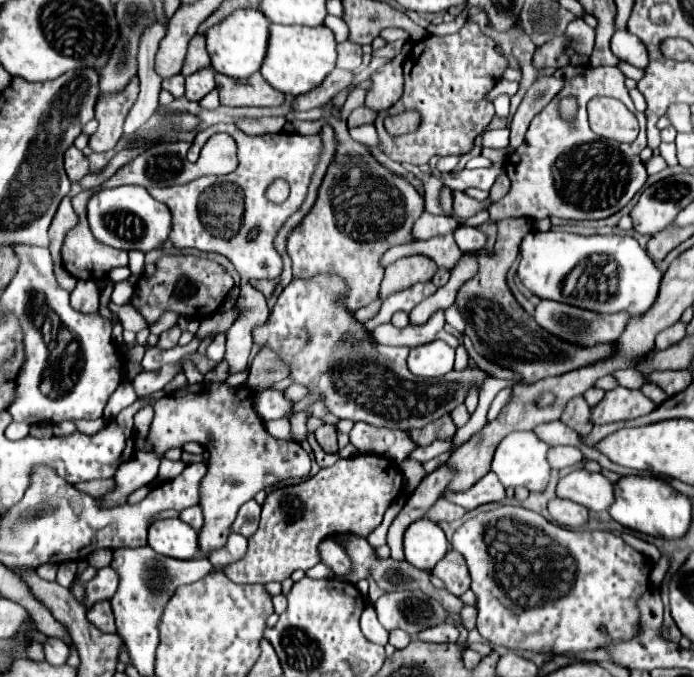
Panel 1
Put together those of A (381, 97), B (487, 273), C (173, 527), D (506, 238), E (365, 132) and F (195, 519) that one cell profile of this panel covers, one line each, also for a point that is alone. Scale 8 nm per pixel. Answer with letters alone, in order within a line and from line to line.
A
B D
C
E
F

